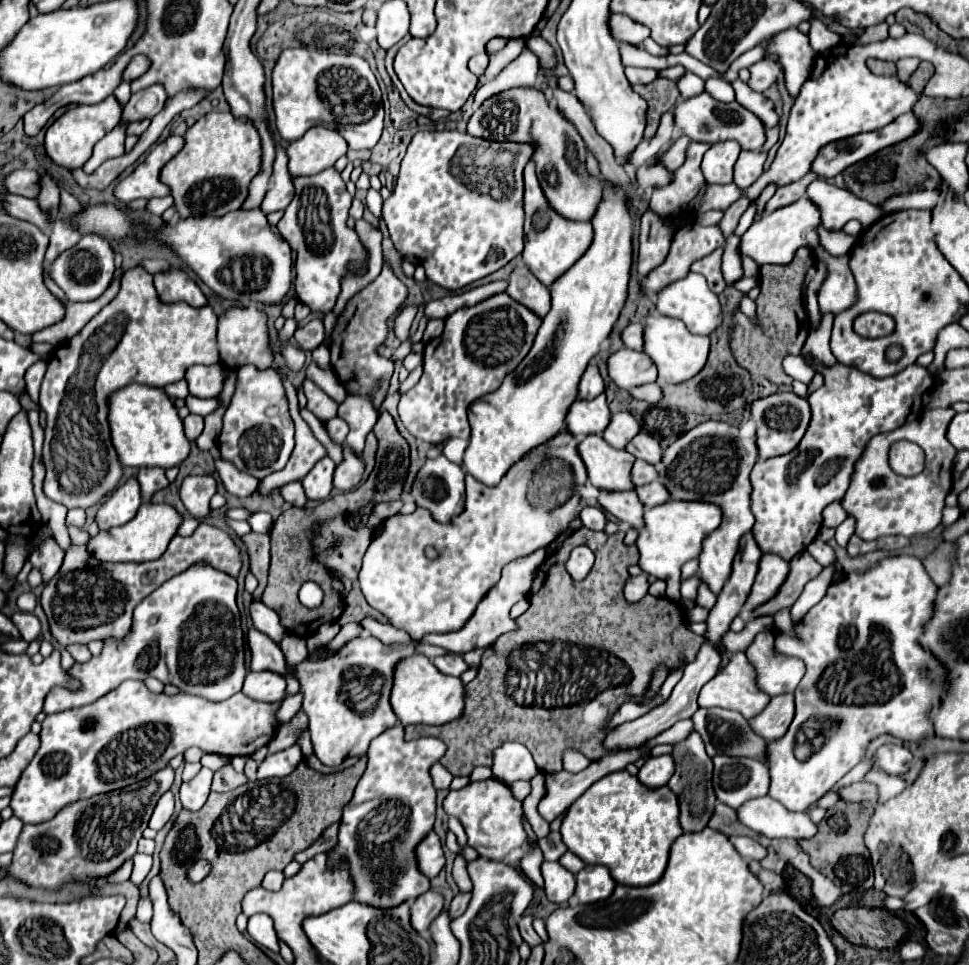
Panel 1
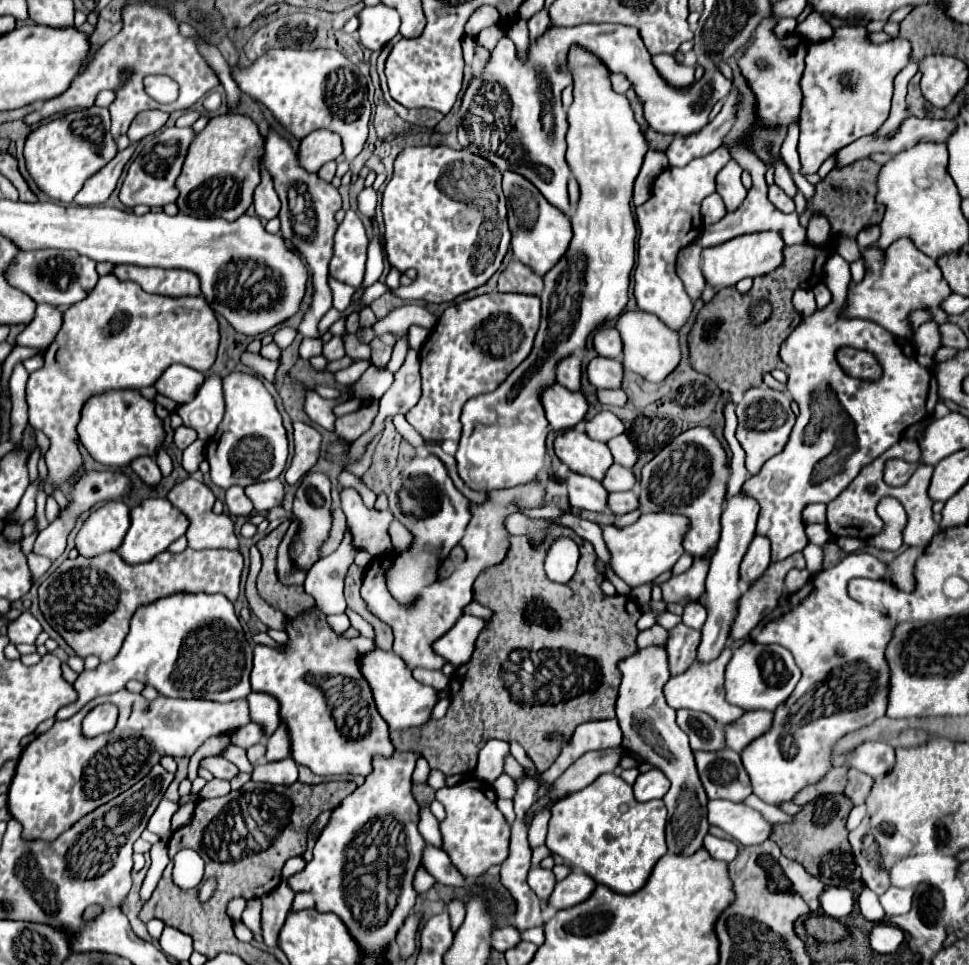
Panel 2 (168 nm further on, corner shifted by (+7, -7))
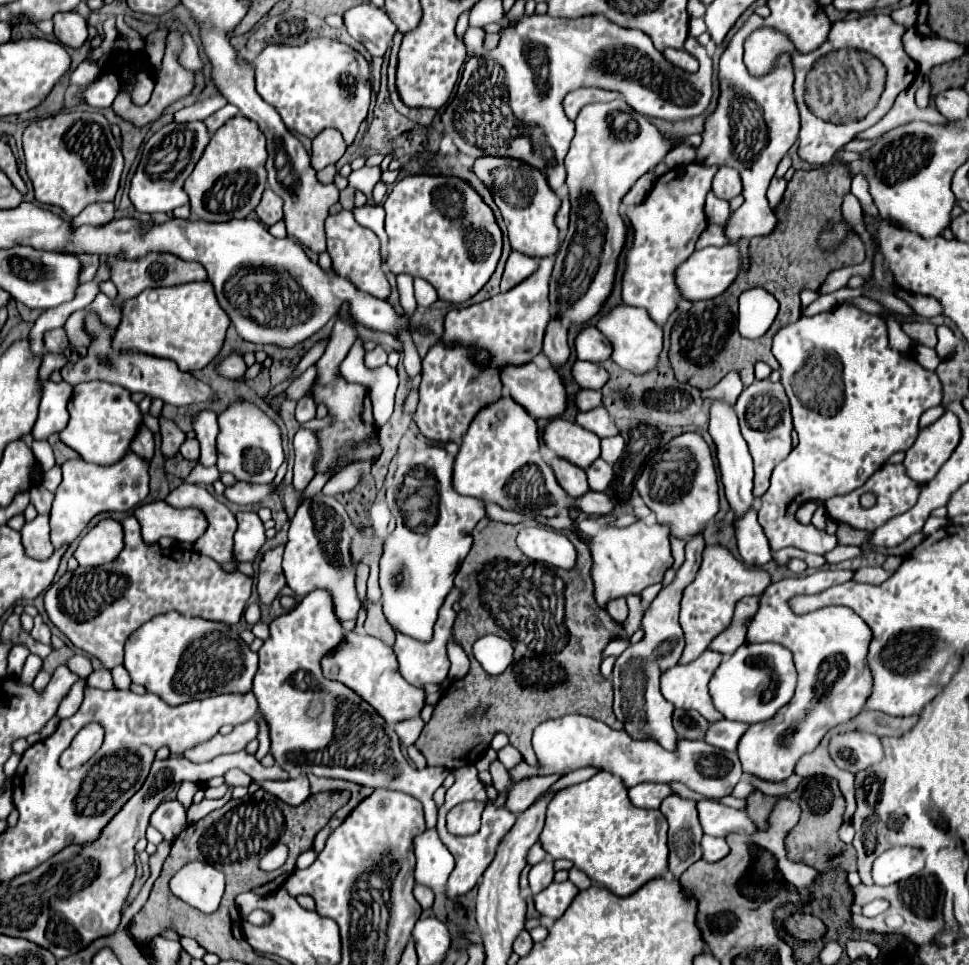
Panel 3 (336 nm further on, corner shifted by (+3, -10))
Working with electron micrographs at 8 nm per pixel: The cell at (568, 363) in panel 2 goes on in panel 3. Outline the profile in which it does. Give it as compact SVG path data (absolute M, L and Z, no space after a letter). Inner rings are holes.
M551 320L545 332L545 344L543 344L543 354L551 360L553 368L561 368L567 364L571 356L571 348L567 342L567 328L561 320Z

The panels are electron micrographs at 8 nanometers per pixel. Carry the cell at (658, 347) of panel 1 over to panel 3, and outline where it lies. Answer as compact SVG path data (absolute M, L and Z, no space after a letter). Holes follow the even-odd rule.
M617 306L611 314L603 316L597 322L597 328L603 330L603 334L609 338L613 346L611 360L617 362L621 368L631 370L633 374L647 374L657 368L659 364L659 354L663 350L663 328L651 322L651 316L643 308L633 308L633 306Z

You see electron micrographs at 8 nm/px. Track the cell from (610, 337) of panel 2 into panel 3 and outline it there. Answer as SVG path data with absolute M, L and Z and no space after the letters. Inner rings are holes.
M589 324L583 328L575 340L575 352L579 360L589 362L603 362L611 358L611 342L603 338L603 332L595 328L595 324Z

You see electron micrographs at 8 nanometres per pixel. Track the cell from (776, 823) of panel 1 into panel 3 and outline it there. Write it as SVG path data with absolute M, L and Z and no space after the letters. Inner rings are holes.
M701 800L697 802L699 820L703 826L703 832L709 836L727 836L727 834L755 834L757 826L749 818L747 812L729 808L725 804L713 802L713 800Z

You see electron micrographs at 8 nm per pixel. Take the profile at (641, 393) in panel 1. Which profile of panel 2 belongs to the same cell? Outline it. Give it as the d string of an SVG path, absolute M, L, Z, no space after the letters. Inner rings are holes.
M611 389L611 391L597 391L597 399L603 405L613 405L613 407L623 407L627 401L627 395L623 389Z

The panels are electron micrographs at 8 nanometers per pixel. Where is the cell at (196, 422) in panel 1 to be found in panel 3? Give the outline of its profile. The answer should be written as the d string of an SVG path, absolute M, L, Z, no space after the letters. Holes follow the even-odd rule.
M187 438L187 440L181 444L179 452L183 454L183 458L195 462L195 460L199 458L199 442L197 442L197 438Z

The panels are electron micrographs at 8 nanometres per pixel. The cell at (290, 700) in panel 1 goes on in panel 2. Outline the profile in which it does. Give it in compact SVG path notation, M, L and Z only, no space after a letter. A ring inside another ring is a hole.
M249 723L249 725L237 729L231 735L231 743L233 745L239 745L243 749L247 749L247 747L259 743L259 741L265 741L265 735L263 735L263 729L259 725L255 725L255 723Z

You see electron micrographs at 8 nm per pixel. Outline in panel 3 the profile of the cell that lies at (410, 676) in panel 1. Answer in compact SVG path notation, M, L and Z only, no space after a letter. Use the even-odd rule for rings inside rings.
M347 632L339 650L327 654L327 658L321 660L321 666L327 678L339 680L351 690L355 690L359 696L367 698L367 702L385 718L387 724L397 724L415 718L425 706L425 690L405 682L405 678L399 674L393 648L385 646L379 638Z

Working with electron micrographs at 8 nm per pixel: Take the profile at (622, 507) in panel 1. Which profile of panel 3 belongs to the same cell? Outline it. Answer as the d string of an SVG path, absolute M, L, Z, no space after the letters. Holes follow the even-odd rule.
M553 458L551 466L553 466L559 486L571 498L581 498L583 494L591 492L589 484L587 484L587 474L579 466L571 466L571 462L565 462L563 458Z

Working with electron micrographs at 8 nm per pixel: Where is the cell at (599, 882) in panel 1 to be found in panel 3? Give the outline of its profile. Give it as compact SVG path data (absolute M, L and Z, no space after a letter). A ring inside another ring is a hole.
M571 880L563 884L553 882L535 896L535 908L539 914L549 916L551 920L557 920L565 912L565 908L569 908L575 894L579 894L579 888Z

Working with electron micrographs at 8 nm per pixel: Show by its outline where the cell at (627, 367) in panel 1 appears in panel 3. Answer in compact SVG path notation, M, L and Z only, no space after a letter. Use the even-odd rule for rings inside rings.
M577 360L573 364L573 378L577 380L577 384L581 388L599 390L599 386L603 386L603 382L607 382L607 370L603 370L599 364Z

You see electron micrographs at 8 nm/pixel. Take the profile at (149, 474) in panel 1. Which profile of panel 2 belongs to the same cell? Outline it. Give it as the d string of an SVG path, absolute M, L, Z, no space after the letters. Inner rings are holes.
M143 455L143 457L133 459L133 461L131 461L131 469L133 469L145 483L149 483L149 485L155 485L155 483L161 479L161 471L159 471L159 467L157 467L157 463L155 463L153 457Z

